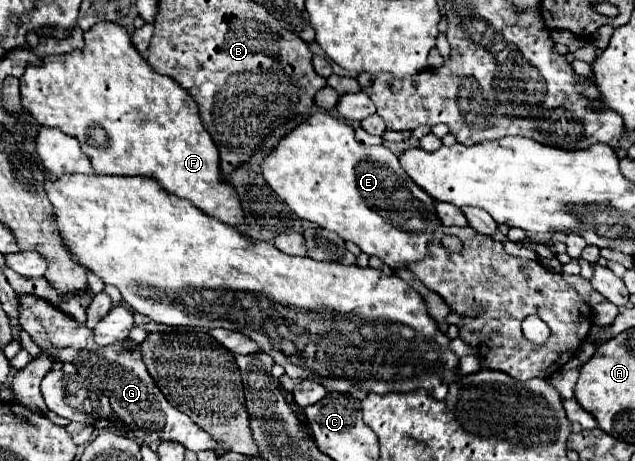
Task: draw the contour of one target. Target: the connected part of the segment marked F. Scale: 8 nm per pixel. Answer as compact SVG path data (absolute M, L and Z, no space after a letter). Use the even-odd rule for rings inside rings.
M101 21L85 31L83 37L83 49L63 55L47 55L41 65L27 65L21 77L21 103L27 113L43 127L61 129L63 133L77 137L99 175L157 179L167 193L191 201L203 213L229 225L241 225L243 211L239 199L227 183L221 183L219 151L201 123L199 107L191 93L171 77L155 73L133 47L123 25Z

